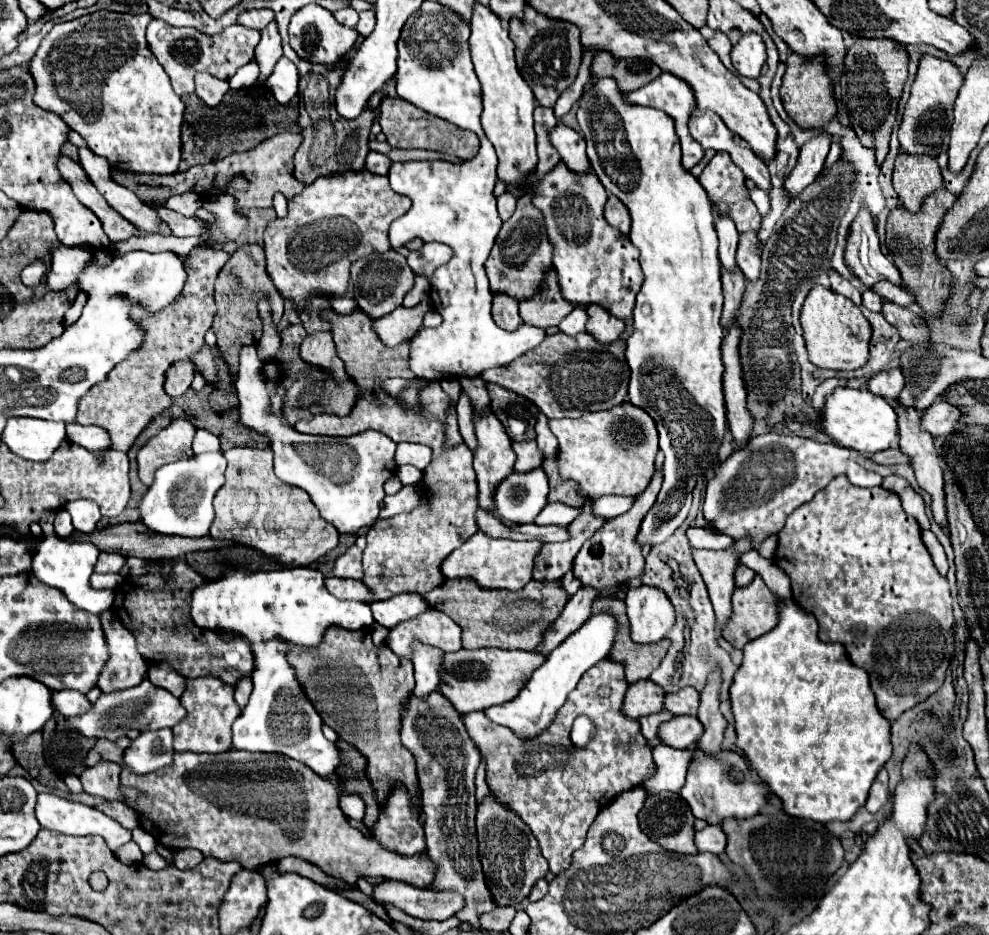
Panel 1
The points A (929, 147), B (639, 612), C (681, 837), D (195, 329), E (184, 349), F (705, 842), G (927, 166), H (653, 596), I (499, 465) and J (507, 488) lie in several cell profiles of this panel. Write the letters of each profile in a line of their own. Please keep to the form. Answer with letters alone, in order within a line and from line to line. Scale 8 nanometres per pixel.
A
B H
C
D E
F
G
I
J

